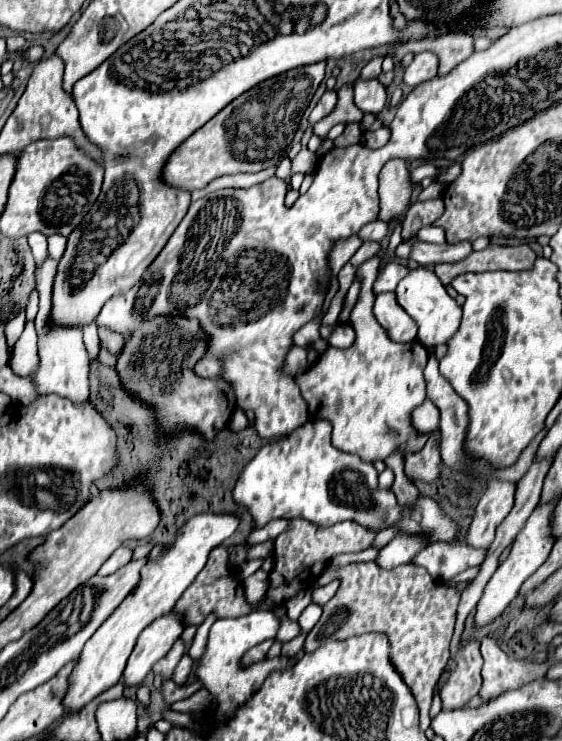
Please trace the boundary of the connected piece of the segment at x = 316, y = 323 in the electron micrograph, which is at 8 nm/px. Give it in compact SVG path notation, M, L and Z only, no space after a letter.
M319 313L309 323L301 327L293 336L293 346L305 346L318 340L323 317L324 315Z

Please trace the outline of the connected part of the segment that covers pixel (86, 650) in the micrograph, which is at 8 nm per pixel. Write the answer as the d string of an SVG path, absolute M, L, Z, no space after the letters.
M197 515L181 527L177 541L165 551L161 559L151 561L149 565L143 567L137 591L133 591L133 595L129 595L129 599L125 599L125 603L121 603L121 607L113 611L113 615L105 621L105 627L101 627L101 631L97 631L97 635L93 635L93 639L89 639L89 643L83 647L77 665L69 677L67 693L63 697L63 707L67 711L81 711L97 695L101 695L103 691L121 681L125 663L137 643L139 633L147 625L151 625L157 617L173 609L183 591L205 567L211 549L215 549L227 537L231 537L237 525L239 519L235 515Z

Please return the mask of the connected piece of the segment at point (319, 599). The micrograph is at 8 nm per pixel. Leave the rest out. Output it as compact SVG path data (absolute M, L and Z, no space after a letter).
M335 579L335 581L331 581L329 585L323 585L323 587L321 587L321 585L317 585L317 587L313 587L313 589L311 589L311 599L313 599L313 603L319 603L319 605L327 603L327 601L335 595L337 587L339 587L337 579Z

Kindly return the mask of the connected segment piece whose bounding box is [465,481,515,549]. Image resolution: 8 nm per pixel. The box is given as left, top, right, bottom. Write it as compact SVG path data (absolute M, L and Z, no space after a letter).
M491 481L483 493L479 505L475 507L475 517L467 531L467 545L477 549L489 549L495 539L499 523L509 515L515 497L515 483Z

